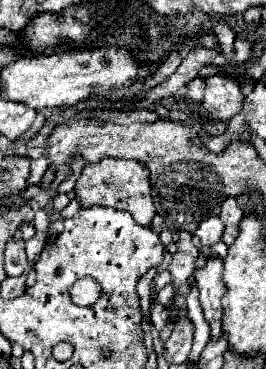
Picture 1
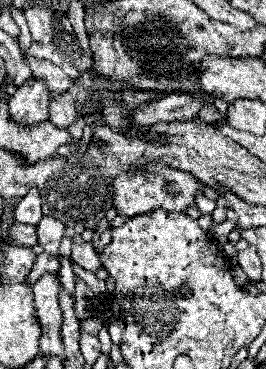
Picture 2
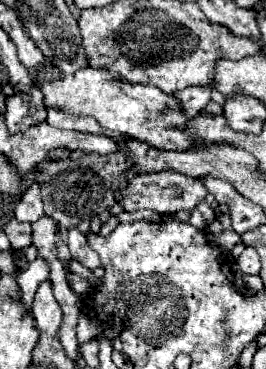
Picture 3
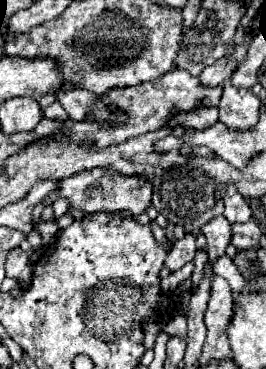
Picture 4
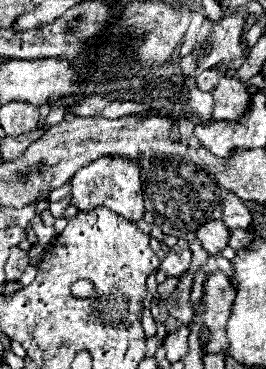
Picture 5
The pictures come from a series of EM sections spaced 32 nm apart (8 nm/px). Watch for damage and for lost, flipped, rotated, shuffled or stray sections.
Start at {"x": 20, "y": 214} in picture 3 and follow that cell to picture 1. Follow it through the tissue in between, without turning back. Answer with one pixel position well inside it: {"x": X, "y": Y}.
{"x": 230, "y": 214}

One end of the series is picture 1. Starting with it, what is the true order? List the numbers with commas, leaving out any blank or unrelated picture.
1, 5, 2, 4, 3

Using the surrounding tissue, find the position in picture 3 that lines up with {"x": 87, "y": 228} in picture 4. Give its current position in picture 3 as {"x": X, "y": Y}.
{"x": 178, "y": 228}

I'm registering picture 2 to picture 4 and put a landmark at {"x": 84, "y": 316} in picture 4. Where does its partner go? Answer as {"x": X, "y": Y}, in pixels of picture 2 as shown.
{"x": 181, "y": 316}

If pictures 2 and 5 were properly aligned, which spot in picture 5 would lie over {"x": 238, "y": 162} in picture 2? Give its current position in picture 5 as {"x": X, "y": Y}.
{"x": 32, "y": 162}

